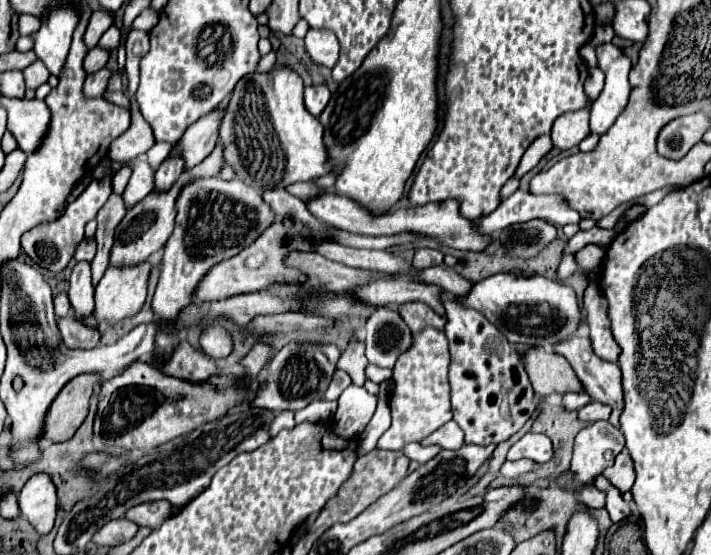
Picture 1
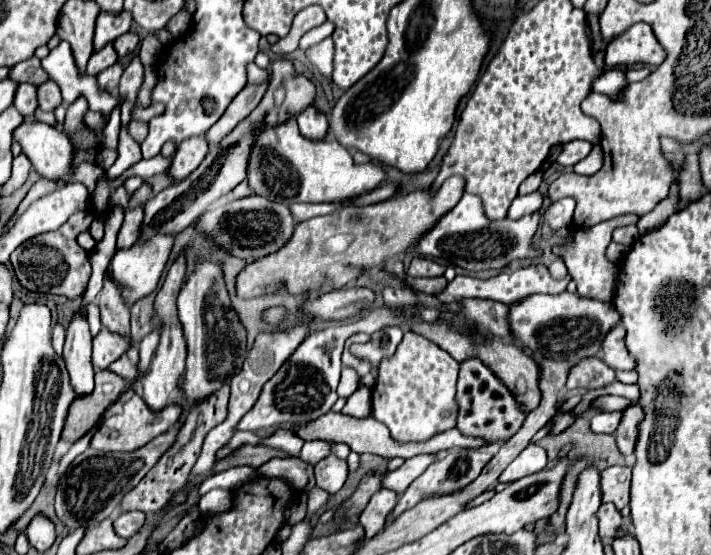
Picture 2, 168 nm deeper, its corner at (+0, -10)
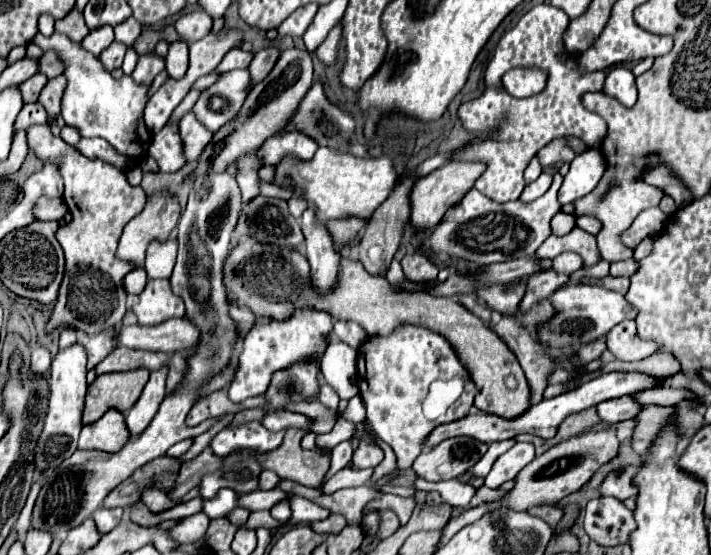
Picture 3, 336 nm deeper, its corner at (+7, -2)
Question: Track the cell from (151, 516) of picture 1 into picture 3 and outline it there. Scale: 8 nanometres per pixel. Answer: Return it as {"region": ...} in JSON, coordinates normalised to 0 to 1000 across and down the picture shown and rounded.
{"region":[[[138,915],[138,923],[132,923],[132,941],[135,941],[135,951],[141,962],[149,962],[155,959],[172,933],[172,915],[158,915],[158,919],[149,919],[149,915]]]}

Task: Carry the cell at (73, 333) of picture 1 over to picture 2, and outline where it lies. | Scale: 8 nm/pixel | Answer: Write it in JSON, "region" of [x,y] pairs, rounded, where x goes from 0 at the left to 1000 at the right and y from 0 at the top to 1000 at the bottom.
{"region":[[[142,591],[142,598],[131,609],[131,659],[139,667],[148,667],[170,634],[176,631],[176,620],[181,620],[173,605],[153,598],[150,591]]]}

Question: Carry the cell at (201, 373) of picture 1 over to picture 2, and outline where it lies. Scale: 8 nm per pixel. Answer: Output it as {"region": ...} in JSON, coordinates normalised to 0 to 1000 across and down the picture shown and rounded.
{"region":[[[316,692],[308,703],[302,703],[288,721],[283,721],[283,724],[271,728],[271,735],[266,735],[260,764],[252,775],[252,782],[249,782],[246,796],[241,800],[241,807],[235,814],[229,814],[229,822],[201,858],[201,865],[170,901],[170,919],[173,923],[179,923],[179,919],[198,919],[204,926],[212,926],[212,923],[229,915],[229,908],[238,901],[238,894],[263,868],[266,850],[269,850],[271,836],[277,832],[277,825],[283,818],[283,804],[286,804],[288,782],[297,771],[302,771],[305,764],[311,764],[311,757],[316,757],[316,750],[319,750],[319,721],[322,721],[322,692]]]}

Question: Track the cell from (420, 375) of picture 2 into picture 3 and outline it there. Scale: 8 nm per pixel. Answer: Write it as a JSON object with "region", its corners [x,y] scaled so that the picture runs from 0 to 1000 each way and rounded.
{"region":[[[565,584],[546,605],[518,605],[504,631],[509,631],[509,645],[504,652],[501,681],[506,717],[515,732],[515,753],[523,764],[526,778],[551,804],[557,818],[557,843],[571,847],[596,811],[599,789],[613,768],[653,753],[661,742],[672,699],[669,692],[658,692],[653,710],[630,739],[630,746],[605,760],[594,746],[594,721],[602,706],[605,688],[624,681],[624,670],[655,670],[633,616],[602,591]]]}

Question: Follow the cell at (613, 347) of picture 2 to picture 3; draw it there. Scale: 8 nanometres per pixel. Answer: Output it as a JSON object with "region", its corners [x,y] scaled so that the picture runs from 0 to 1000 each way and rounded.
{"region":[[[878,577],[864,595],[855,598],[855,631],[861,631],[866,649],[897,652],[925,634],[925,627],[928,627],[925,616],[920,620],[917,613],[906,613],[897,605],[892,577]]]}

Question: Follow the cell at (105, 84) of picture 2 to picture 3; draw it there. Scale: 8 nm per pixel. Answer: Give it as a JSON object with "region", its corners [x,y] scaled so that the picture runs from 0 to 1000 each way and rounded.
{"region":[[[158,76],[158,79],[141,97],[141,108],[143,108],[143,115],[149,119],[149,126],[158,130],[160,123],[169,123],[169,119],[172,119],[174,97],[177,97],[177,83],[169,79],[169,76]]]}

